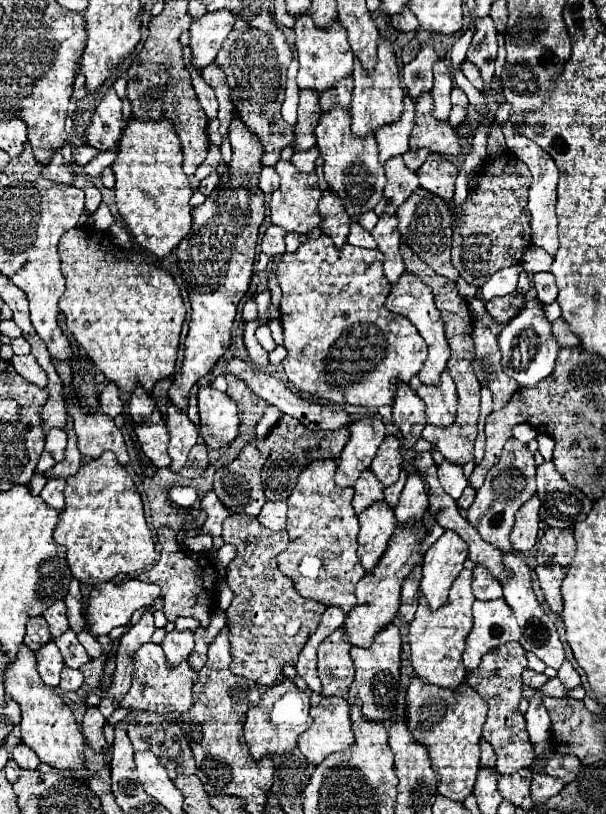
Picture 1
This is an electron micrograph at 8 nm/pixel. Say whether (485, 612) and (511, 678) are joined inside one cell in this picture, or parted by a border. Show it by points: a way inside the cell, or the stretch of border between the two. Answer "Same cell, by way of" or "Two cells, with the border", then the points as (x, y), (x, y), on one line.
Two cells, with the border (468, 673), (476, 671), (483, 656), (486, 656), (492, 649), (503, 644), (520, 641)

